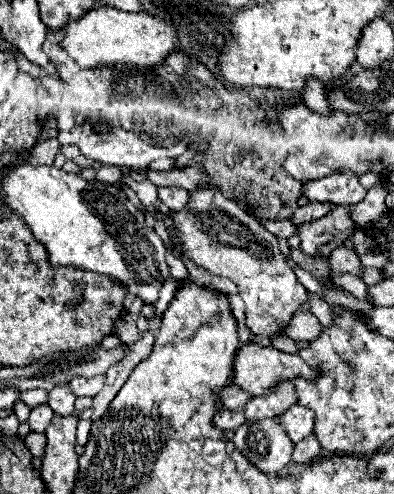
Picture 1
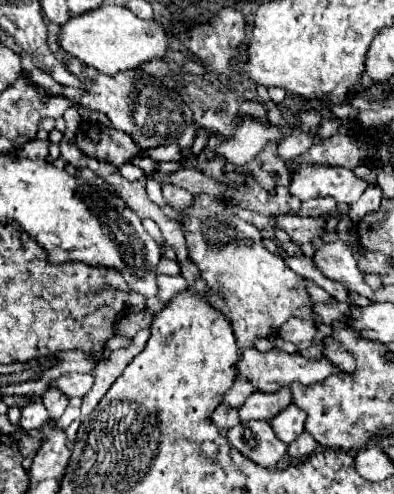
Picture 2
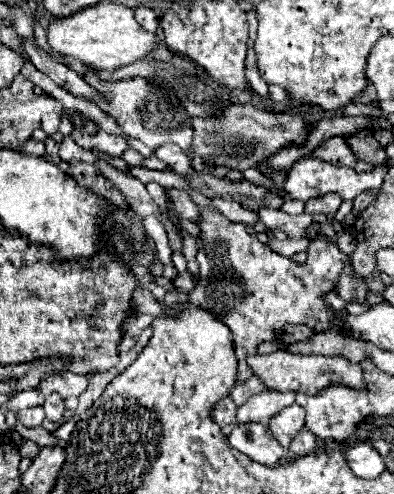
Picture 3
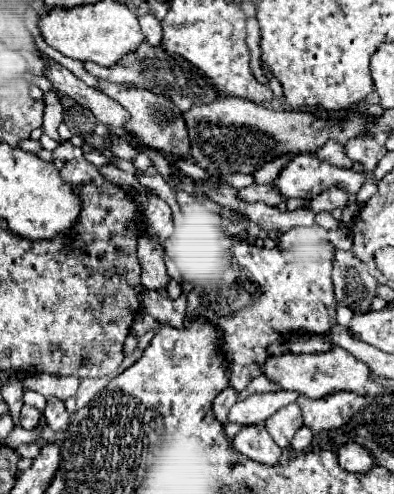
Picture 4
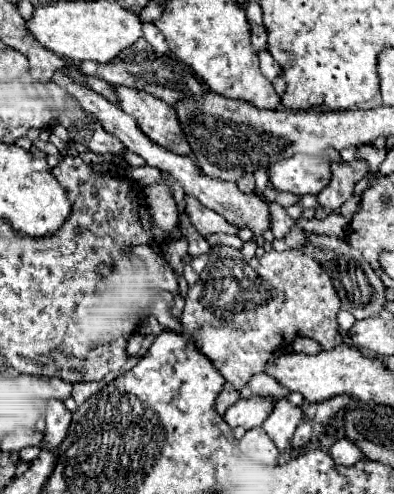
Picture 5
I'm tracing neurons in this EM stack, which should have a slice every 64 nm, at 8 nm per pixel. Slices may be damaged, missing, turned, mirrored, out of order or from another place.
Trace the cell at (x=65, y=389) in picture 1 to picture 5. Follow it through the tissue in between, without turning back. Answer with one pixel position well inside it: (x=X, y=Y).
(x=58, y=419)

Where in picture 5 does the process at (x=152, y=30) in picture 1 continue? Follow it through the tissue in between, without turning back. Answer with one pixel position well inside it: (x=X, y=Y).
(x=78, y=31)

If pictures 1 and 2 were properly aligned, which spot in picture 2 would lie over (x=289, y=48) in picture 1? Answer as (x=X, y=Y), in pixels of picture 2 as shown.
(x=295, y=49)

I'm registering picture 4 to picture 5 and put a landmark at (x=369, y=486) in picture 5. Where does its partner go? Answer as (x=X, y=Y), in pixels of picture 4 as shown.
(x=369, y=486)

